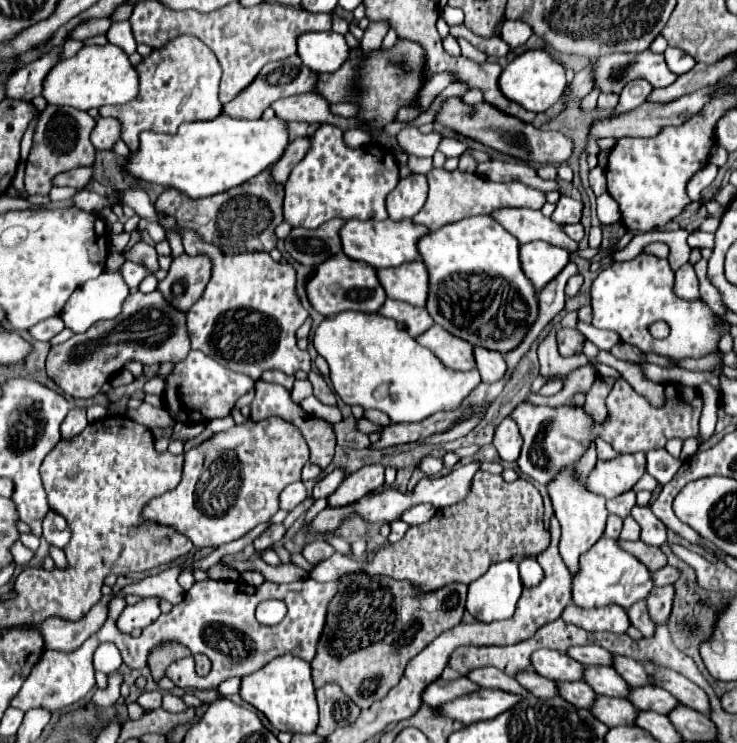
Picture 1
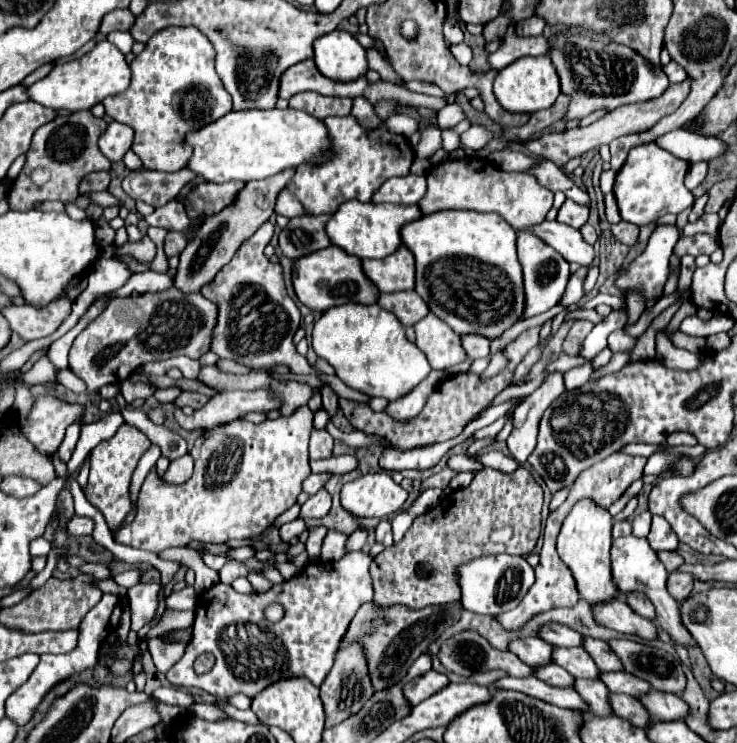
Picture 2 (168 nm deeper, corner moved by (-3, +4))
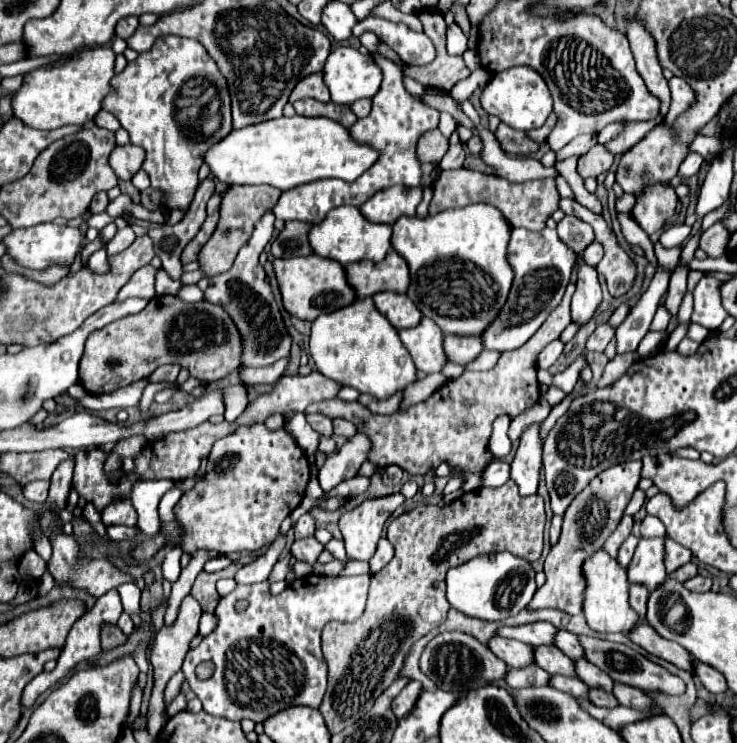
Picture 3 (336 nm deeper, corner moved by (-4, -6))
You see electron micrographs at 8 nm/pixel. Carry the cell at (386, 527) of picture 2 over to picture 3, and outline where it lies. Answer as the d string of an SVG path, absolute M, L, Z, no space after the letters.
M382 538L378 544L378 550L374 554L374 558L370 560L370 576L374 576L378 570L382 570L394 556L394 546L388 542L388 538Z

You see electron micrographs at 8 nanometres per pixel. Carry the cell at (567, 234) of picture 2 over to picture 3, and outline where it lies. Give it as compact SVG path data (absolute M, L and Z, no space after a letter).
M578 256L578 282L576 282L576 292L572 296L572 322L584 326L598 310L602 302L602 290L598 284L598 274L594 268L584 264L584 260Z

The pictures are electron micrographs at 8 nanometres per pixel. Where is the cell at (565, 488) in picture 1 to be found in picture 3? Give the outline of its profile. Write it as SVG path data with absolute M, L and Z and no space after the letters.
M604 550L586 560L584 564L586 576L586 592L584 592L584 616L592 630L596 632L622 632L628 634L636 622L640 622L638 614L628 604L628 578L626 570L612 560Z

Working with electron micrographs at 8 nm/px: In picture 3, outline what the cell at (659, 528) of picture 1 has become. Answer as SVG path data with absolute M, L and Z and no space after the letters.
M666 540L666 572L672 574L680 566L688 564L692 560L692 552L672 540Z

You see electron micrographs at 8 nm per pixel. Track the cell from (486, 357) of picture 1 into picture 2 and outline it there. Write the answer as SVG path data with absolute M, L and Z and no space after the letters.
M469 334L469 336L463 336L461 340L463 340L463 348L471 360L487 358L491 354L491 342L485 336Z

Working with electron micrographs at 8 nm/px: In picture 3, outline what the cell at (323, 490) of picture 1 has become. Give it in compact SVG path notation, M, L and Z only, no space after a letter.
M310 514L300 516L300 520L298 520L296 526L294 526L296 540L298 540L298 538L308 538L308 536L312 536L314 530L316 530L316 528L314 528L314 520L312 520L312 516L310 516Z

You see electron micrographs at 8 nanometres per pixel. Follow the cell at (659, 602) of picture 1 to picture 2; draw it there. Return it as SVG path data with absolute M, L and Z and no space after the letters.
M673 572L673 574L669 574L667 590L669 590L669 594L671 594L677 602L685 600L685 598L689 596L691 588L693 588L693 578L691 578L689 574L681 574L681 572Z

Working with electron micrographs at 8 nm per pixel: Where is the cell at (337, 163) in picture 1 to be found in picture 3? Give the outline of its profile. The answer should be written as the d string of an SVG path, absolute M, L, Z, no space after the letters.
M366 32L360 36L362 46L368 48L370 56L374 58L374 62L378 64L378 68L384 74L380 92L374 96L374 108L372 112L358 120L352 128L350 134L354 140L370 144L372 148L380 150L380 158L378 162L366 170L366 174L362 174L356 182L348 184L348 182L340 182L340 180L316 180L310 184L302 184L296 188L290 188L286 192L280 194L278 204L274 206L274 216L280 220L302 220L308 224L316 224L320 220L324 220L324 216L338 206L350 204L350 206L362 206L372 194L376 194L382 188L390 188L394 184L402 184L402 186L420 186L422 184L422 168L420 168L420 160L416 156L416 144L418 138L428 132L438 128L438 116L440 112L430 108L428 104L424 104L422 100L414 98L406 88L404 88L404 72L402 66L396 64L394 60L378 54L378 38L374 38L374 34Z

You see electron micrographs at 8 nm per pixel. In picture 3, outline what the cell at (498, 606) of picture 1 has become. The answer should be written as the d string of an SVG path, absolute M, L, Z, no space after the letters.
M500 552L500 554L480 554L466 564L450 568L446 574L448 586L448 602L452 608L464 612L466 616L480 618L480 620L504 620L508 616L518 614L522 608L528 606L536 592L536 572L530 562L522 558Z

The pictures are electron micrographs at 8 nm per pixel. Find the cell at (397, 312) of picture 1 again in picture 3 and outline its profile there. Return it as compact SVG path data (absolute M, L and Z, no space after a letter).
M392 292L374 294L374 304L396 330L416 326L422 320L420 310L414 306L414 302L410 302L406 294L392 294Z

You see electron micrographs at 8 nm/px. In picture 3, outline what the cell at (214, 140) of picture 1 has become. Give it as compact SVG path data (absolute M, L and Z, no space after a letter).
M276 118L232 130L222 142L214 144L204 160L210 164L212 174L232 184L268 184L278 190L290 190L300 184L308 184L322 178L338 178L354 182L360 178L376 160L378 150L370 144L360 144L350 136L350 130L330 118Z

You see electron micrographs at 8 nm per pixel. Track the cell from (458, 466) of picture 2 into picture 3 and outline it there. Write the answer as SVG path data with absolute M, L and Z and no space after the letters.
M494 460L484 472L484 486L502 486L510 480L510 464L502 460Z

